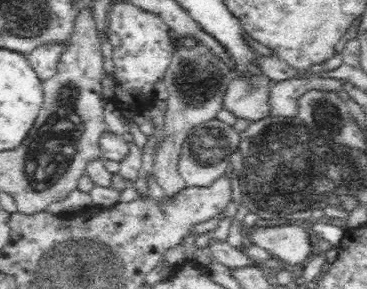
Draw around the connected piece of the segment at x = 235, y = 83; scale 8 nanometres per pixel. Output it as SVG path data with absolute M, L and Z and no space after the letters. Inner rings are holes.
M236 76L227 86L225 94L222 96L223 110L229 110L235 118L241 120L257 121L271 116L273 105L269 99L273 81L266 78L241 78Z

